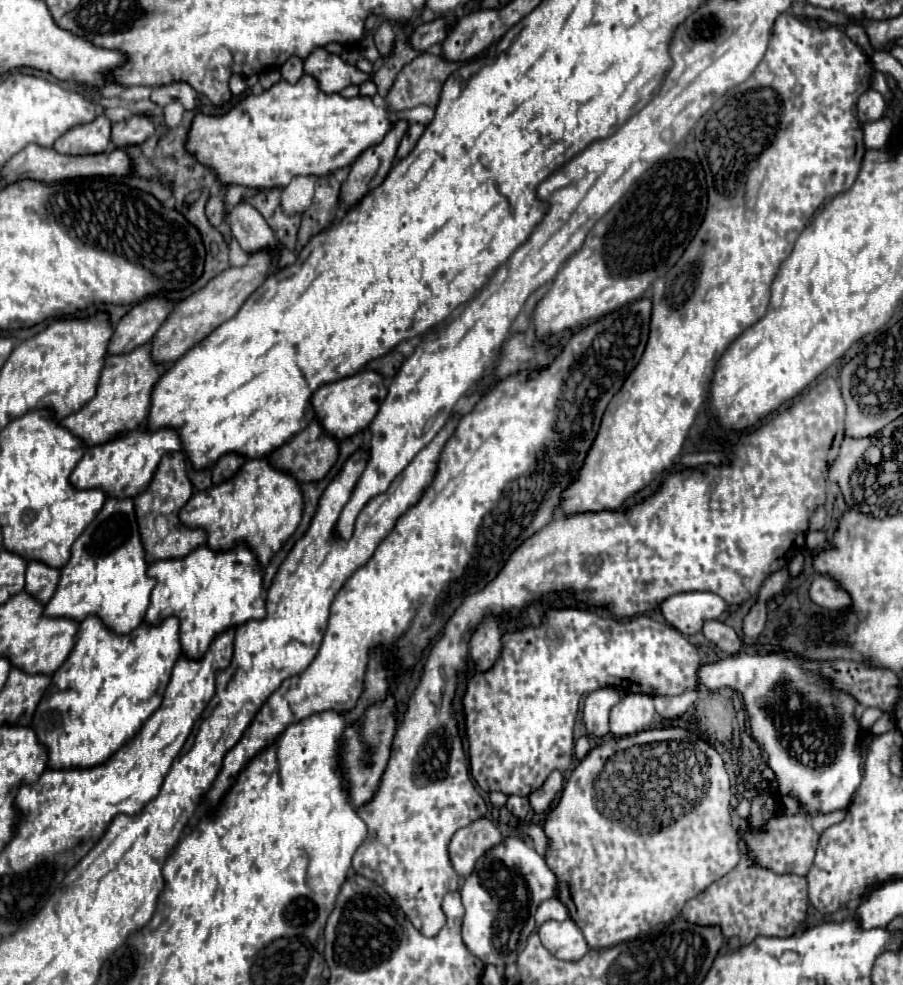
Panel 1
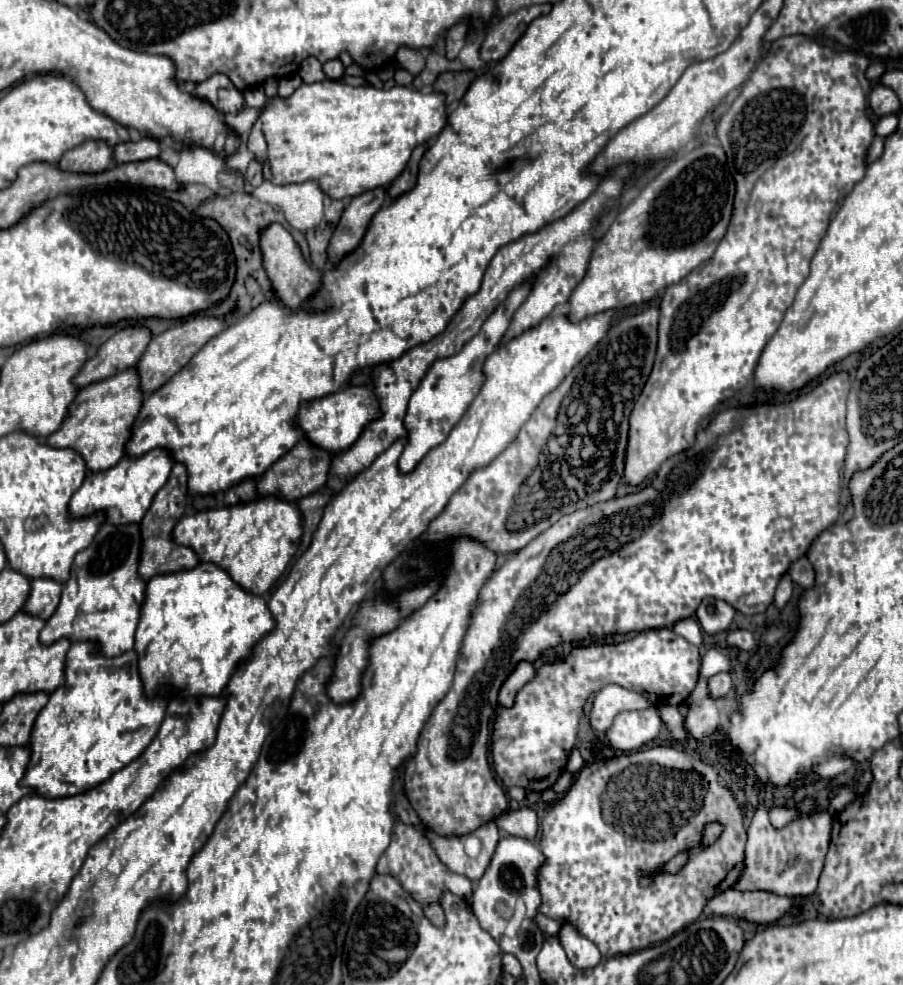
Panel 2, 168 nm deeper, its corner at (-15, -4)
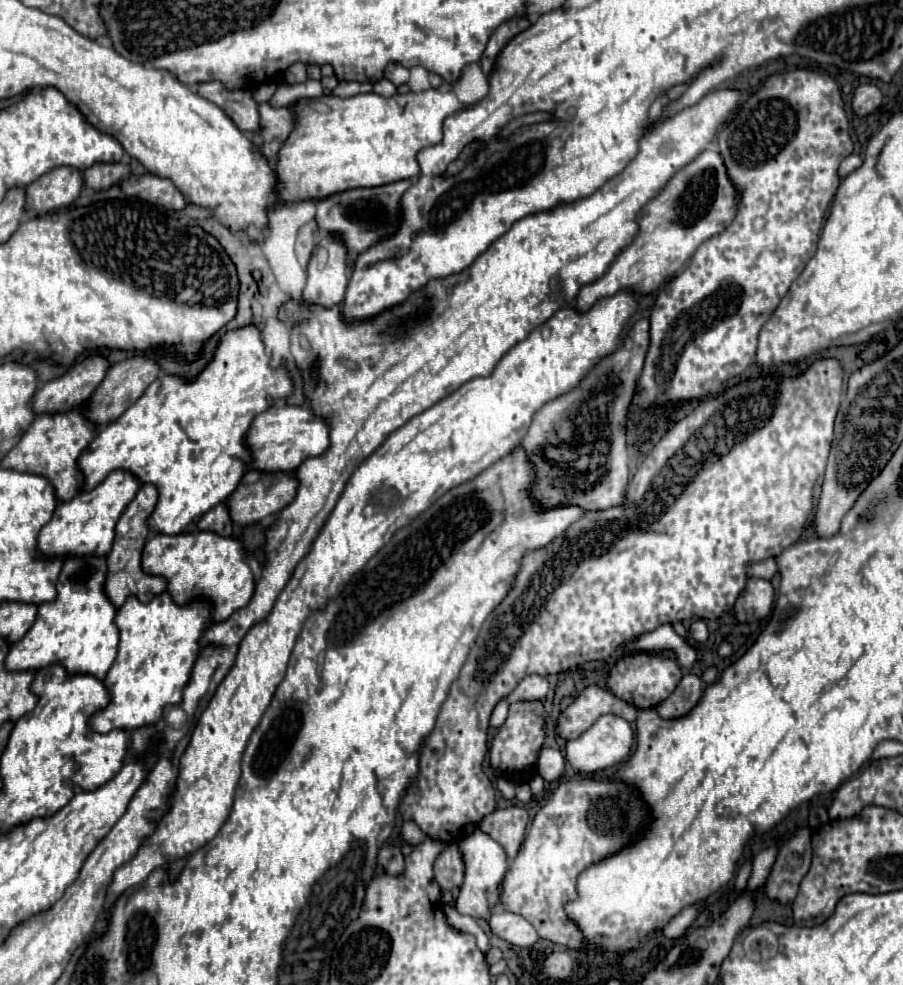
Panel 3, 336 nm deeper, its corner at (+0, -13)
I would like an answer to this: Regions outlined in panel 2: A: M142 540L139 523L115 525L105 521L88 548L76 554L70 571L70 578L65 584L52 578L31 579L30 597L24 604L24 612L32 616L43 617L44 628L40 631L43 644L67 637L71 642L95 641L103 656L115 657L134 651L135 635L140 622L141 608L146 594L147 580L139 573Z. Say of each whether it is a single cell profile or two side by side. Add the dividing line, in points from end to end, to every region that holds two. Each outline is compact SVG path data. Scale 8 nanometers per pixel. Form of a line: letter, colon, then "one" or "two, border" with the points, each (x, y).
A: two, border (63, 585), (57, 606), (51, 616), (45, 621)

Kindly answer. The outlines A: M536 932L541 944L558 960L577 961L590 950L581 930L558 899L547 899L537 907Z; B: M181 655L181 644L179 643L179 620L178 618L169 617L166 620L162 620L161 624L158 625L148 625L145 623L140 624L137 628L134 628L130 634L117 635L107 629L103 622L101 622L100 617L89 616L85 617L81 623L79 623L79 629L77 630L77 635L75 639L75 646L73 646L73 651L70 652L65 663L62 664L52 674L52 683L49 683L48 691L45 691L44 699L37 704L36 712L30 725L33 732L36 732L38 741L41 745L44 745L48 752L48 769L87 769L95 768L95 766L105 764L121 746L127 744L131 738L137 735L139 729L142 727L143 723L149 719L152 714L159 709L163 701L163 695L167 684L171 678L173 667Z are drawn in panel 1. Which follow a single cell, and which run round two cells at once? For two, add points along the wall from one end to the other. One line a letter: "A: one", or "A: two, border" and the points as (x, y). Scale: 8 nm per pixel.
A: two, border (569, 918), (567, 917), (562, 920), (548, 919), (537, 927)
B: one

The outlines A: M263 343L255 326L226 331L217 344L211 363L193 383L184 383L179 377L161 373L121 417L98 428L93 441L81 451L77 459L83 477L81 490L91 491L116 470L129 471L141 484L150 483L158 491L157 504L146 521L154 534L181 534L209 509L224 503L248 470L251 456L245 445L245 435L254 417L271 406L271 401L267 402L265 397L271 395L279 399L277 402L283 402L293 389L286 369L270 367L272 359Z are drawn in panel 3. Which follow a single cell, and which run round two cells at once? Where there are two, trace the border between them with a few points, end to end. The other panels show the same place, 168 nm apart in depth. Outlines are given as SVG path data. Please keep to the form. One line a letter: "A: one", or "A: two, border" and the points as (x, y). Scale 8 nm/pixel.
A: one

